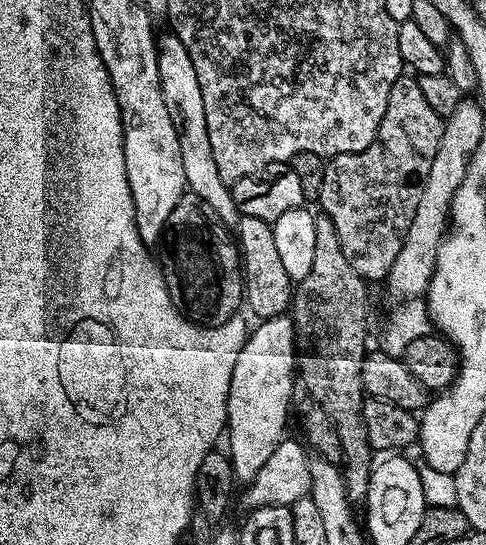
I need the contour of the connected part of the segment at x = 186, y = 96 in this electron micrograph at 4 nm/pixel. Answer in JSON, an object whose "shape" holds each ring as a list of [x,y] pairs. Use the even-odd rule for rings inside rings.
{"shape":[[[172,33],[160,36],[157,52],[159,65],[159,85],[163,89],[163,102],[167,105],[167,114],[171,116],[171,125],[179,137],[179,153],[183,157],[183,177],[192,194],[203,197],[211,209],[220,217],[226,227],[237,226],[237,206],[233,200],[230,184],[219,177],[215,169],[215,153],[211,153],[211,137],[207,137],[207,113],[203,110],[203,89],[199,89],[199,77],[195,77],[195,65],[191,65],[191,56],[183,41]]]}

